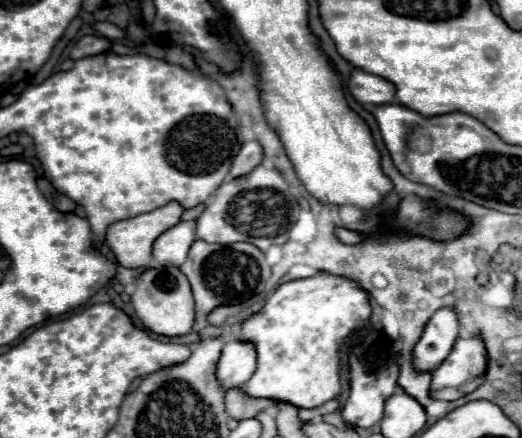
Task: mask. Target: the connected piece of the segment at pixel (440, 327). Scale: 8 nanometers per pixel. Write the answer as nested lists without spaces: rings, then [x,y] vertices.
[[[440,309],[432,315],[412,353],[412,365],[418,373],[434,371],[450,353],[458,337],[458,317],[452,309]]]

